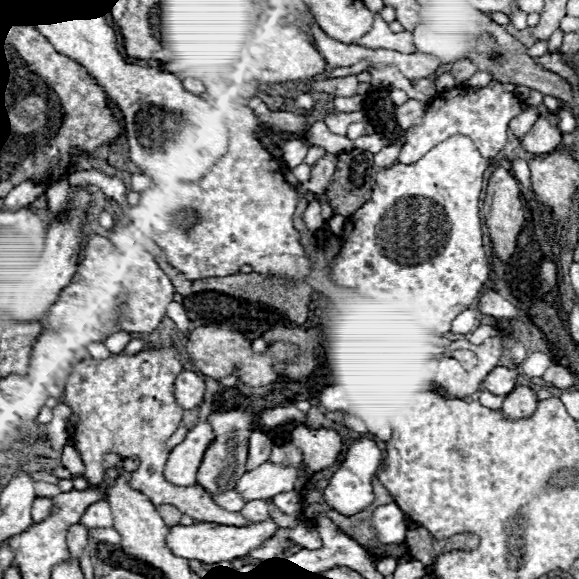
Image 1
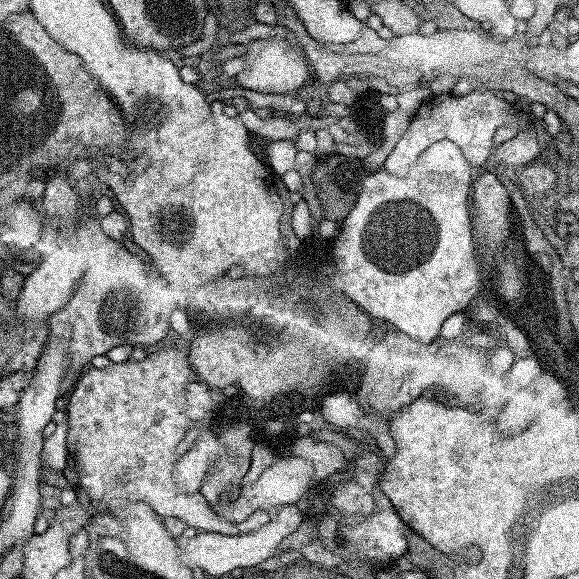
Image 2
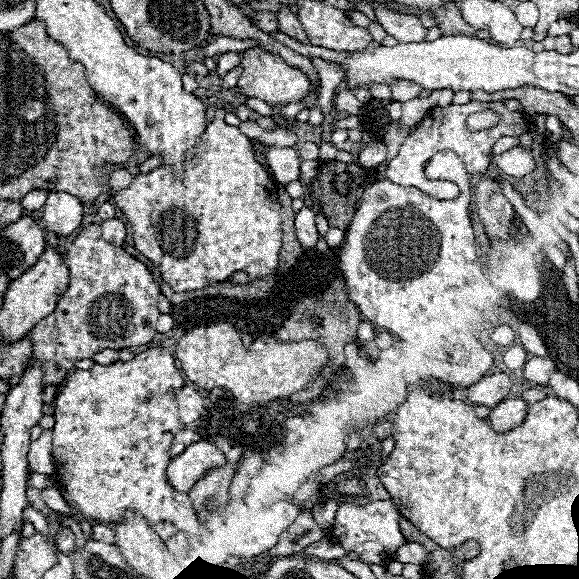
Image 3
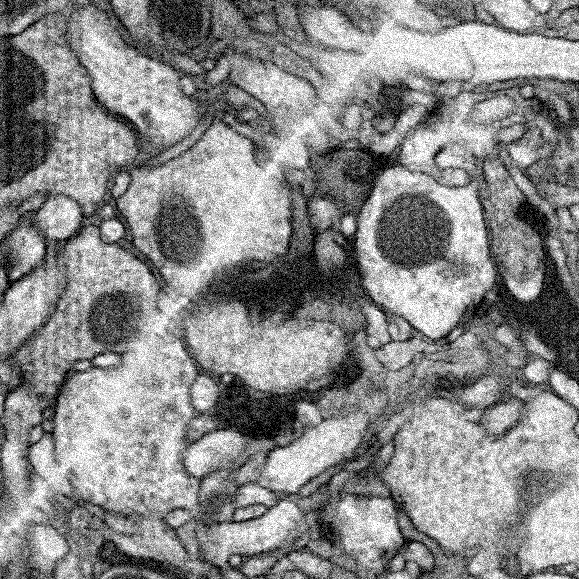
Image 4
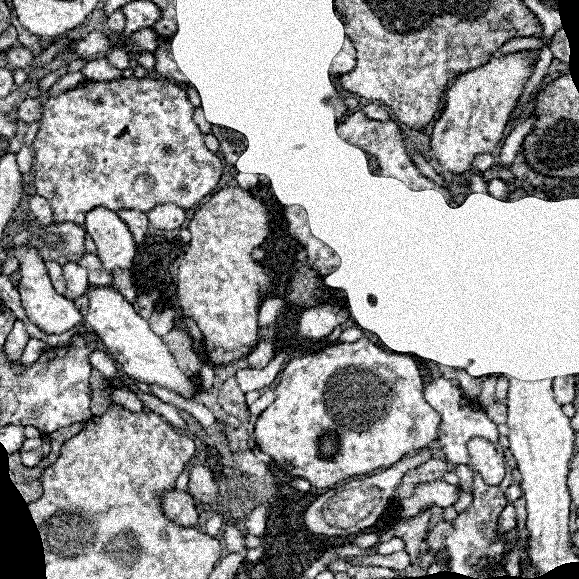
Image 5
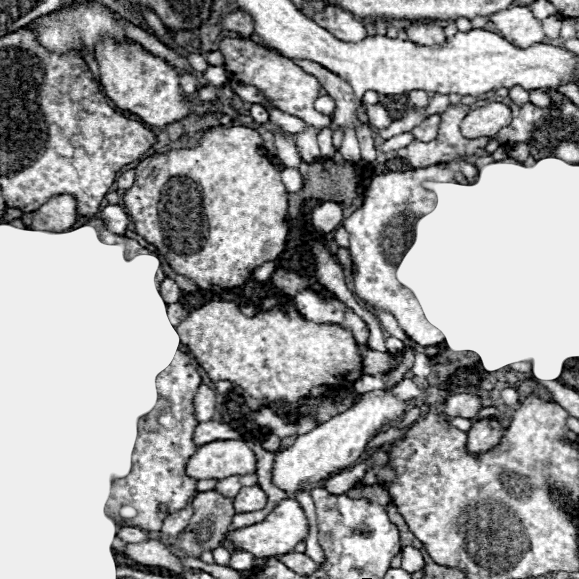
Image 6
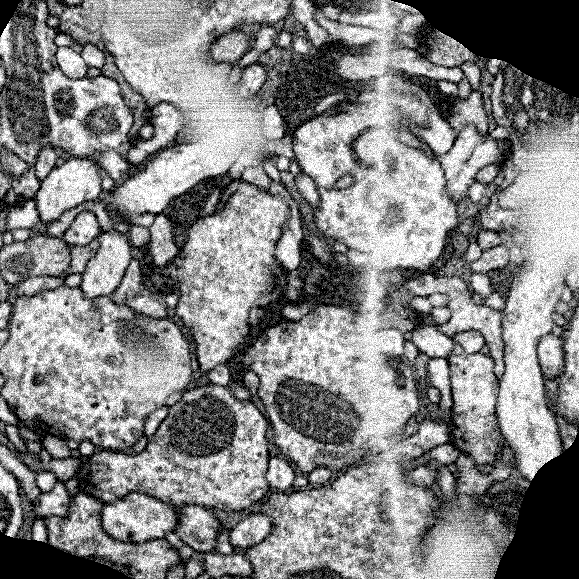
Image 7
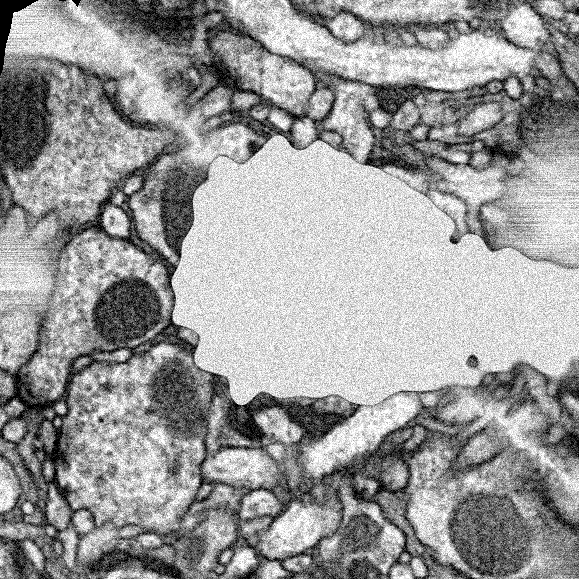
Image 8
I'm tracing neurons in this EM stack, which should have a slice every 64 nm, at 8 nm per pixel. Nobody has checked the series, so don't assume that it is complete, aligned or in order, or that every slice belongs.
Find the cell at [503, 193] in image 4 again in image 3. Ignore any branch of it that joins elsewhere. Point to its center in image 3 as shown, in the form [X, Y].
[496, 213]

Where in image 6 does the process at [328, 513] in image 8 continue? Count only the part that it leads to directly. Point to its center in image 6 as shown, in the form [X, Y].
[287, 525]

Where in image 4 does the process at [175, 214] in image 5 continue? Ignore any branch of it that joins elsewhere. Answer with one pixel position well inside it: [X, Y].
[204, 393]

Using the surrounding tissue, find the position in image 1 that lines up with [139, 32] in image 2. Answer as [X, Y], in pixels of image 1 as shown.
[142, 43]

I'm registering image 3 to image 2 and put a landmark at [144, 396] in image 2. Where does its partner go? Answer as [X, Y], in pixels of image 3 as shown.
[130, 399]

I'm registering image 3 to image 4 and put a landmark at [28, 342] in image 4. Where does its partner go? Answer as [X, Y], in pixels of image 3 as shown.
[27, 341]

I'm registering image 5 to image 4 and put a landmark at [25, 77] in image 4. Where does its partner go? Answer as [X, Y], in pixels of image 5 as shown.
[470, 2]

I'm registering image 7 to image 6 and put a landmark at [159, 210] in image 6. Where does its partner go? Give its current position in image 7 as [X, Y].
[306, 434]

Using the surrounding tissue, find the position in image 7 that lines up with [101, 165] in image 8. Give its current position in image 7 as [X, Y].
[324, 511]

